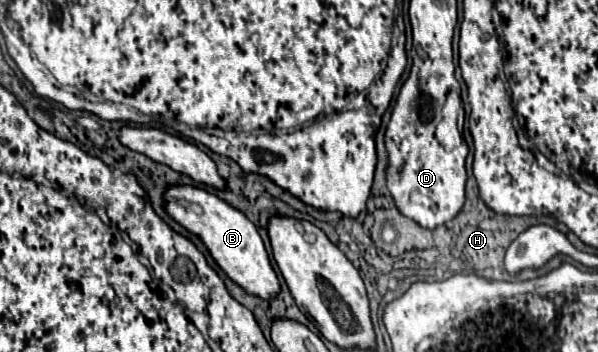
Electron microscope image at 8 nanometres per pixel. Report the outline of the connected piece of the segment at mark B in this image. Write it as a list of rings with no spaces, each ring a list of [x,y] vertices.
[[[171,186],[165,192],[167,200],[167,212],[189,232],[197,234],[205,246],[209,248],[213,260],[219,264],[219,268],[247,294],[259,296],[263,300],[273,300],[281,292],[279,278],[269,262],[265,244],[253,226],[253,222],[247,220],[245,214],[217,198],[215,194],[195,188],[195,186]]]

